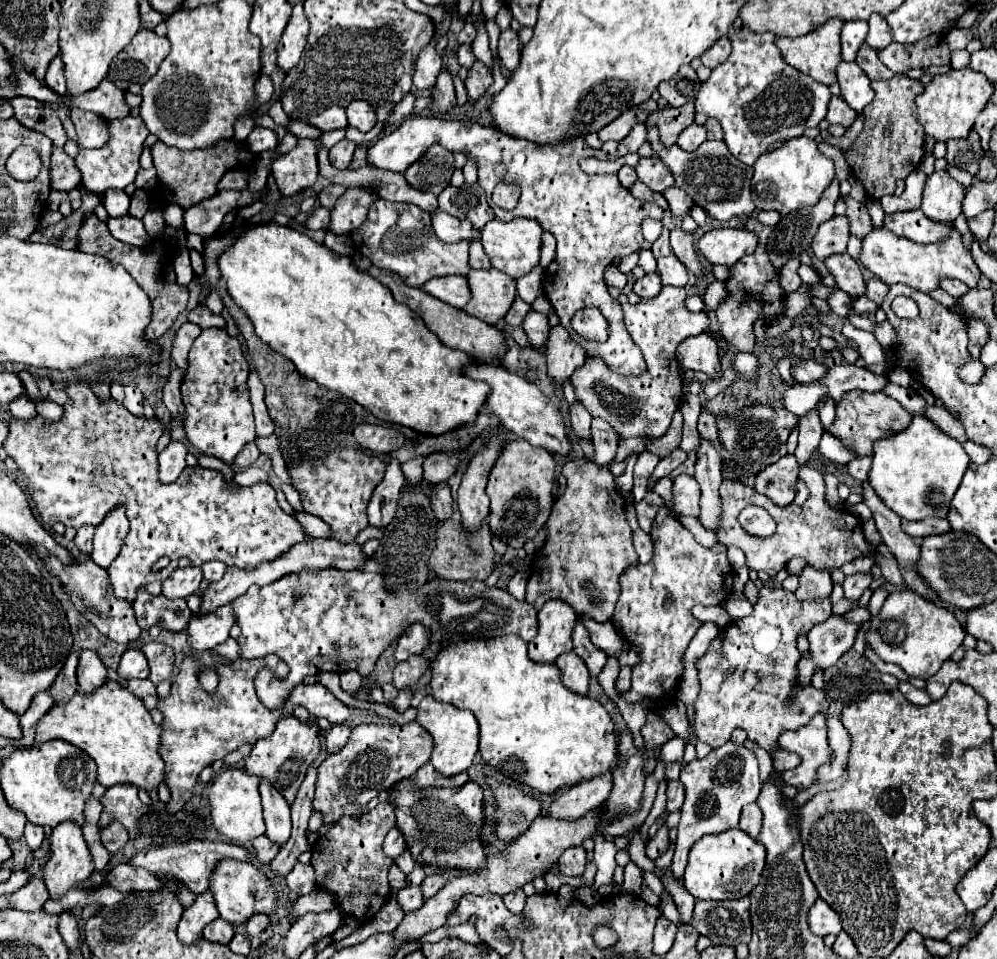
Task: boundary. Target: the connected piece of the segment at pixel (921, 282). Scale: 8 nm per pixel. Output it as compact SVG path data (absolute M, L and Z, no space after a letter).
M874 229L870 231L870 235L866 235L866 239L862 239L862 251L858 259L864 269L868 269L874 277L882 279L886 285L904 283L918 291L938 289L940 277L956 277L968 287L976 287L980 277L980 269L976 267L970 251L962 245L960 233L956 229L948 239L930 245L922 245L906 237L898 237L888 229Z

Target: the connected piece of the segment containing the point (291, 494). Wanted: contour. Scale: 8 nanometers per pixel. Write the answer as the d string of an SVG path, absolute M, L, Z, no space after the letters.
M282 483L282 491L284 491L284 495L286 495L286 501L288 501L296 511L305 512L302 503L300 503L300 495L298 495L298 491L296 491L290 483Z

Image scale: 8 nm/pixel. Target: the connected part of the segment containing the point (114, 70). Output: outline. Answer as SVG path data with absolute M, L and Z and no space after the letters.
M140 29L134 35L132 43L112 59L108 79L124 91L132 83L144 85L158 71L168 53L170 41L166 37L158 37L150 29Z

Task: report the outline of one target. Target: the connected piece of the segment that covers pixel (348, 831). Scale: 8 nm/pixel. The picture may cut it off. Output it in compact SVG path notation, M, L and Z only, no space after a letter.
M378 803L376 809L364 813L358 821L356 819L342 819L312 847L310 865L316 871L316 887L330 891L336 899L336 909L344 919L352 917L354 921L366 925L376 917L380 907L390 897L388 885L388 869L394 865L390 857L382 851L382 841L386 833L394 827L394 809L390 803Z

